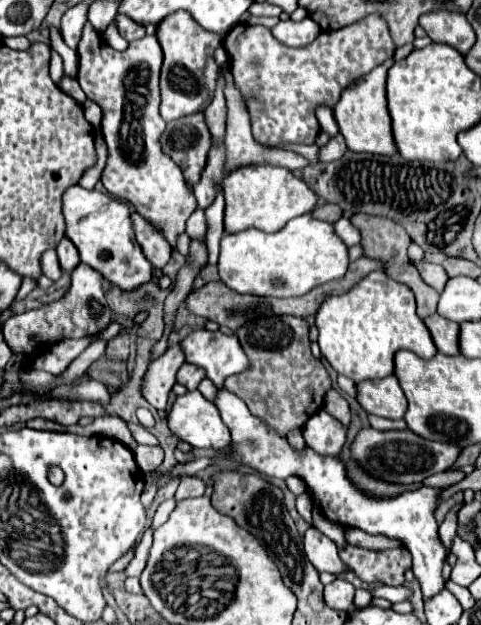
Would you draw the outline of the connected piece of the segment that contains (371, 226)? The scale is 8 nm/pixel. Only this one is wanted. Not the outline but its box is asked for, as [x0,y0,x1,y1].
[349,215,439,319]

